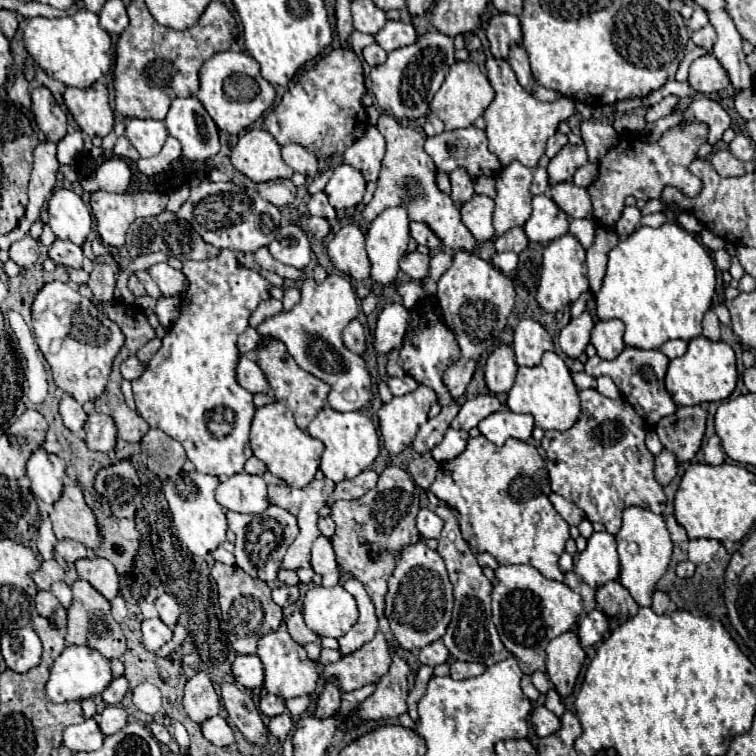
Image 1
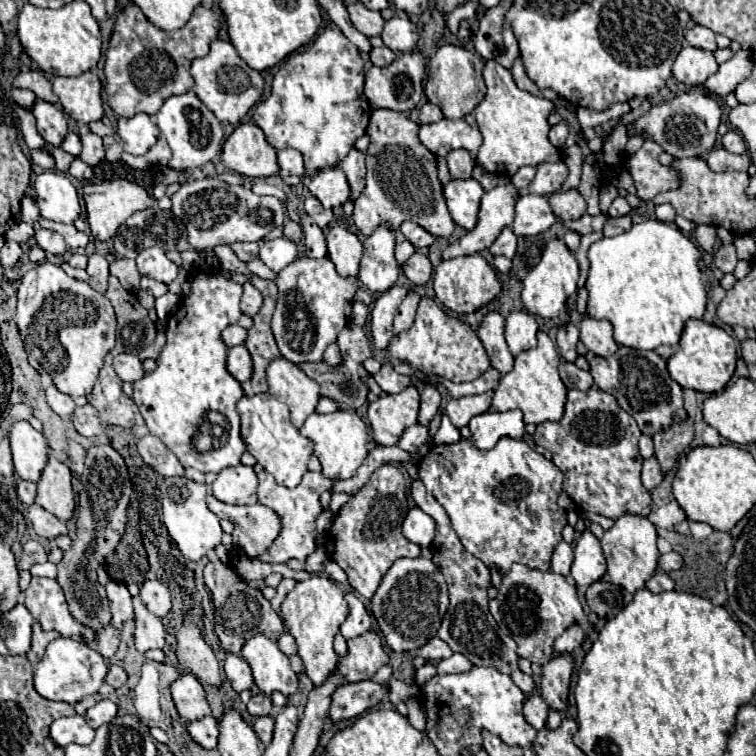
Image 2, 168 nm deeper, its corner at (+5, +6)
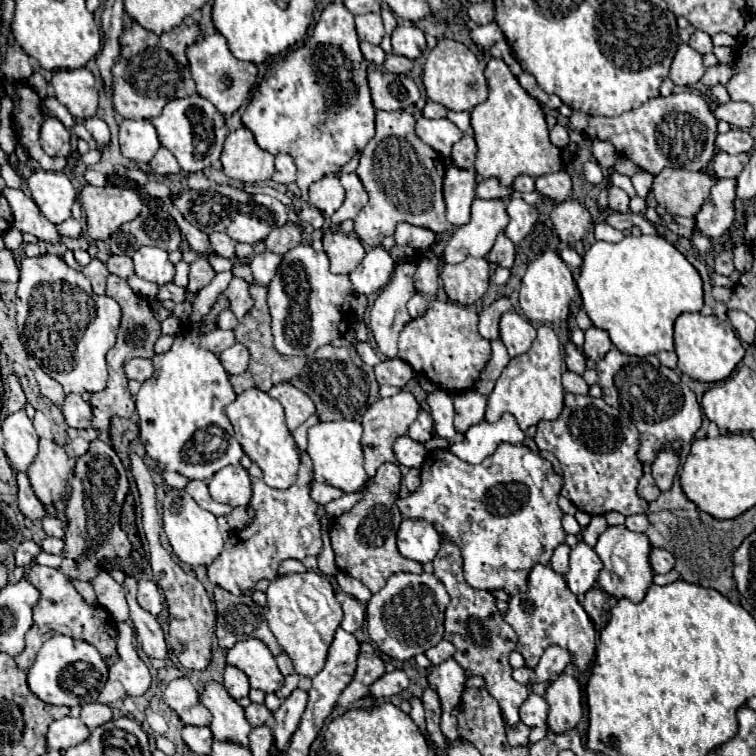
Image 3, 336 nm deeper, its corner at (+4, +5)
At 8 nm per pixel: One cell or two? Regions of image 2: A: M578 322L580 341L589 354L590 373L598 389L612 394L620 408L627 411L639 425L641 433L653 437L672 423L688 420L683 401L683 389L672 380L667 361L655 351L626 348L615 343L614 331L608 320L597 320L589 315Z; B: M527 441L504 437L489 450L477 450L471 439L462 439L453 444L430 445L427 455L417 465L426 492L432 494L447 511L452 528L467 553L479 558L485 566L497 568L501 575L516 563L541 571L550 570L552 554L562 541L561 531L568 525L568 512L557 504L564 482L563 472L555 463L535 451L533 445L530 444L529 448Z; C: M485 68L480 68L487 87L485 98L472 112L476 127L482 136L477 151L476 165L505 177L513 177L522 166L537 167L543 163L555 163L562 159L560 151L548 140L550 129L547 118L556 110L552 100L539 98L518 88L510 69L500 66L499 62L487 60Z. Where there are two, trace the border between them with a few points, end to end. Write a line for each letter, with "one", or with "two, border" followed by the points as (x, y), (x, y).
A: two, border (619, 345), (611, 355), (605, 357), (593, 355)
B: one
C: one

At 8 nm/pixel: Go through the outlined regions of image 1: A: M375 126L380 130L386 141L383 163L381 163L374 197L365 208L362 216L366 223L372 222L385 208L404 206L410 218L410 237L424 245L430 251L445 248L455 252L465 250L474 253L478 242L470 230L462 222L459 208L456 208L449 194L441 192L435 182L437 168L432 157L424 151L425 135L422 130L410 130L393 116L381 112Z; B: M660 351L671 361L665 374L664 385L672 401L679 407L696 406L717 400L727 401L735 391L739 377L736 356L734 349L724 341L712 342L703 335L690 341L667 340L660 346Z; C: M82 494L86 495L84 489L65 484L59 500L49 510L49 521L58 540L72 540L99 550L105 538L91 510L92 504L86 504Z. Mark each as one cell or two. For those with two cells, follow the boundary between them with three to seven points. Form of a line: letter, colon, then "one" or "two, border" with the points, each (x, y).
A: two, border (411, 221), (423, 221), (439, 239), (442, 247)
B: two, border (688, 341), (685, 352), (670, 360)
C: one

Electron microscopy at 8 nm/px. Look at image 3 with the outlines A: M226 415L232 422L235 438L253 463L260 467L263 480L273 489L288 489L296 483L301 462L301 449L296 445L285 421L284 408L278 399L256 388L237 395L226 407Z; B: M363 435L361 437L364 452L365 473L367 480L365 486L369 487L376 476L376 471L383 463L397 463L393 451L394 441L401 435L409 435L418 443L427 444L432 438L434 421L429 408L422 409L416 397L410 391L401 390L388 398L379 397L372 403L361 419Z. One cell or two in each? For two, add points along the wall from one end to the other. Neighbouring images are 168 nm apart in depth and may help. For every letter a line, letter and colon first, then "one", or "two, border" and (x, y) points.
A: one
B: two, border (420, 407), (416, 417), (408, 427), (407, 434)

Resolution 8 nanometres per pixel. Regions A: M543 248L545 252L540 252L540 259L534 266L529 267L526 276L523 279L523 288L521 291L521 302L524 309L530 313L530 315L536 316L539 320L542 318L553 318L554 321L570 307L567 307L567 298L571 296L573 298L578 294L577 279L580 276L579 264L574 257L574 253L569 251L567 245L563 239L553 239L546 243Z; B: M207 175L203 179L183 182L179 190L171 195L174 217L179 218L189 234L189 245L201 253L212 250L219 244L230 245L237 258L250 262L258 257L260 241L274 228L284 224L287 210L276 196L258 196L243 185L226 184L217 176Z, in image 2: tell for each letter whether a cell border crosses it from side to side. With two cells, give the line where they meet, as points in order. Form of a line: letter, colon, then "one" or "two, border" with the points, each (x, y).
A: one
B: two, border (258, 242), (234, 241), (229, 244)

